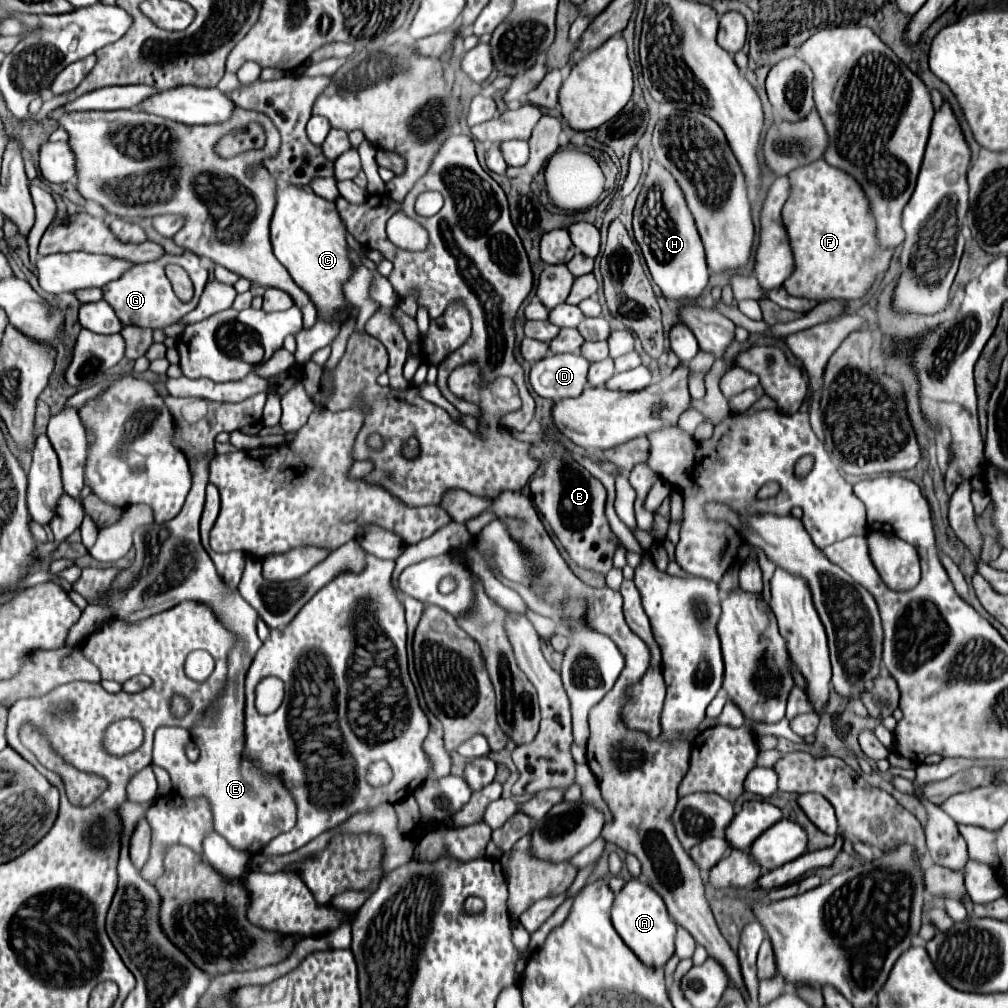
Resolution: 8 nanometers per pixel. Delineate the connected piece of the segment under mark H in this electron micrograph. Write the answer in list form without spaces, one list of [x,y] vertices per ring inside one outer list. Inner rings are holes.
[[[650,154],[650,166],[634,206],[634,238],[644,254],[652,280],[660,286],[666,298],[672,298],[674,302],[690,302],[702,294],[708,284],[708,268],[700,234],[680,186],[674,176],[658,164],[654,154]]]

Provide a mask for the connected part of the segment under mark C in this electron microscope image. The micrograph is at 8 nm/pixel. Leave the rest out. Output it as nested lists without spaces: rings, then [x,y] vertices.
[[[280,184],[276,194],[278,202],[270,224],[276,258],[286,266],[292,280],[308,292],[322,320],[340,320],[340,324],[344,324],[350,318],[352,304],[344,298],[342,286],[354,274],[354,264],[348,256],[346,226],[334,210],[334,202],[316,196],[310,188],[292,184]]]

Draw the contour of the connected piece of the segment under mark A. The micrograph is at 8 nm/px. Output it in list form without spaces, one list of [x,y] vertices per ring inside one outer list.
[[[640,880],[626,882],[626,886],[616,896],[612,906],[612,924],[618,936],[628,944],[628,948],[640,958],[644,966],[662,968],[674,954],[676,922],[670,918],[664,900],[648,884]]]

